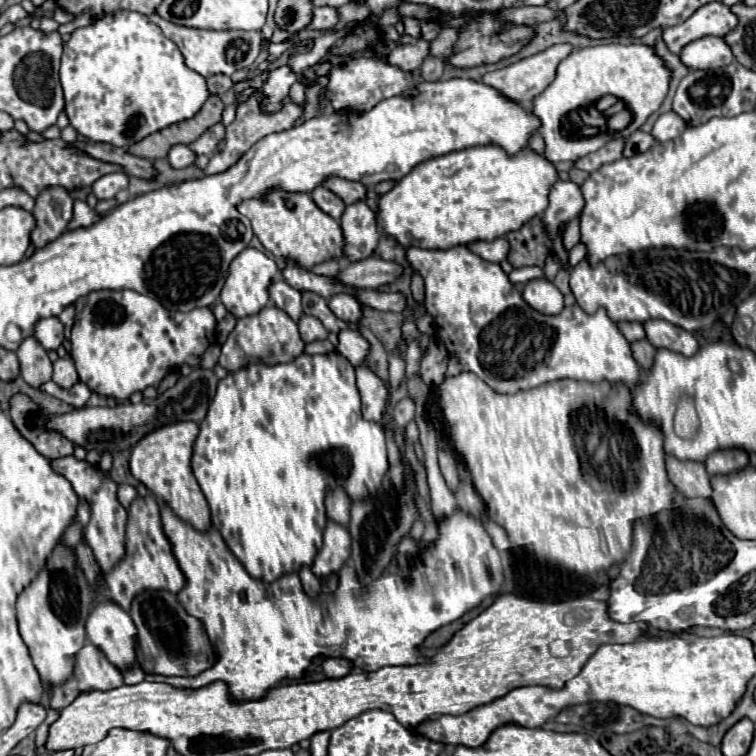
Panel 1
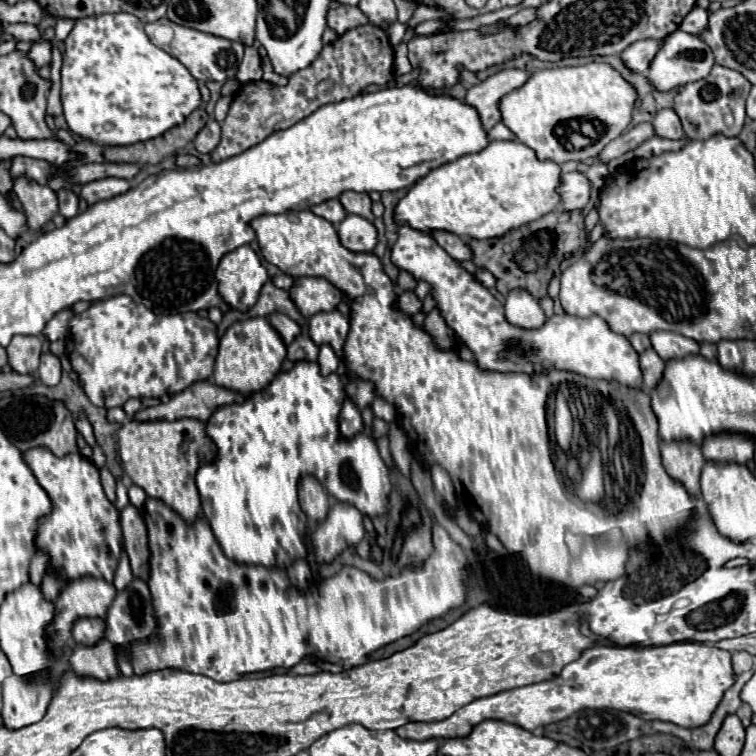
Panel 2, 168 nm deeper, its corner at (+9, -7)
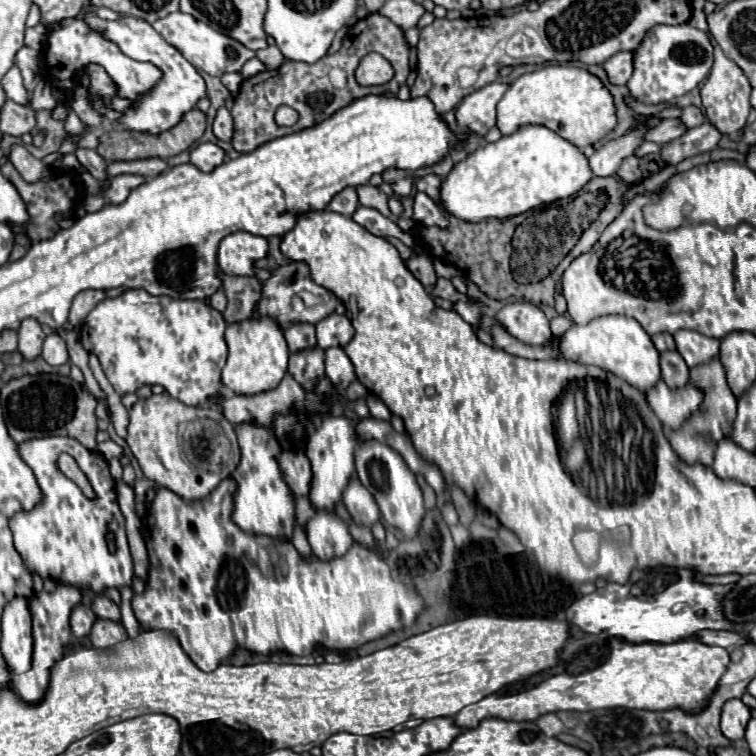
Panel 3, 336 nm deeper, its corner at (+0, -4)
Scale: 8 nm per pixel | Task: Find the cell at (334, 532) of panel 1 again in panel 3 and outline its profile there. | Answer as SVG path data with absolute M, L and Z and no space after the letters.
M356 475L350 479L350 485L344 489L344 505L358 525L370 527L380 519L380 509L378 509L374 497L358 481Z

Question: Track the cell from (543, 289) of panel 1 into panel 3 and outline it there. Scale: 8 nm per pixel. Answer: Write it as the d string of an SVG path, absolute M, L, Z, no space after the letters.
M520 301L520 303L510 303L504 305L496 313L496 321L518 341L526 345L542 345L552 337L550 333L550 323L542 309L534 303Z

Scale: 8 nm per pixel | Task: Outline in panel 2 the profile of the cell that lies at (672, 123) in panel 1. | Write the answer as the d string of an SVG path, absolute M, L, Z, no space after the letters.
M671 108L659 110L651 124L653 124L653 130L655 130L655 134L659 138L667 138L667 140L681 140L681 138L685 138L681 122L679 122L679 116Z

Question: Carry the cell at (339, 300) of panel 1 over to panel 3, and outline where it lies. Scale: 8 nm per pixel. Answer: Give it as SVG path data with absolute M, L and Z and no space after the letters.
M332 313L320 323L316 323L316 337L320 349L344 347L352 339L352 335L354 335L354 327L346 315Z

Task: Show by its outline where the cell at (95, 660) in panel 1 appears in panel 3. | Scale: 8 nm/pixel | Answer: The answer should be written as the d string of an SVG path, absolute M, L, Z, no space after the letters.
M96 619L90 633L92 647L112 647L114 643L120 643L124 639L128 639L128 633L120 621Z

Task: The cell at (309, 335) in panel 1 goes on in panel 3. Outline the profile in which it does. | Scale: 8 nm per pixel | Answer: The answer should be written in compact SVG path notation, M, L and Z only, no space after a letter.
M314 347L292 353L288 373L302 385L302 389L306 389L306 385L310 385L310 381L314 381L318 373L324 373L324 351Z

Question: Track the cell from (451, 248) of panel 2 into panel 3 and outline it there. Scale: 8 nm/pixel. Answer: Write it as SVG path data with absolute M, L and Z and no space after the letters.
M420 191L414 195L414 215L412 215L412 219L414 219L414 223L422 223L422 225L438 225L438 227L448 225L446 217L438 209L438 205L426 193L420 193Z

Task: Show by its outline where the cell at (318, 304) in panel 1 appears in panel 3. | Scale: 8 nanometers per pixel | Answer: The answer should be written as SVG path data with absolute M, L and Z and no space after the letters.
M218 271L218 277L222 279L222 289L228 297L228 307L224 311L226 323L250 319L260 299L262 283L256 277L238 277L238 275L230 277L222 271Z

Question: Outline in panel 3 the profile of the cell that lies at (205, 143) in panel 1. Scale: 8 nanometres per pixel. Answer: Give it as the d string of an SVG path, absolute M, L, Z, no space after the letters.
M220 107L216 117L214 117L214 135L220 139L220 141L230 141L232 139L232 115L226 107Z

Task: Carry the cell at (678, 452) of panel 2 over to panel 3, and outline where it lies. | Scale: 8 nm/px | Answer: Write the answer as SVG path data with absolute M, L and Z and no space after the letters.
M714 357L706 365L694 367L690 371L690 377L706 377L706 381L698 381L698 387L704 389L704 401L702 401L700 409L696 413L692 413L690 419L686 419L682 423L680 429L676 429L676 431L670 433L668 439L670 439L672 449L678 453L678 457L682 461L686 461L688 465L692 465L692 463L712 465L712 457L714 457L716 443L724 437L724 431L732 429L734 413L736 413L736 397L732 395L728 383L726 383L724 367L722 367L722 363L720 363L718 357Z

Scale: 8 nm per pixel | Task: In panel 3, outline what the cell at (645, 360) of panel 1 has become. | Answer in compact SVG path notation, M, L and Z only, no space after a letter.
M666 351L660 355L660 367L662 367L662 379L670 389L680 389L682 385L688 385L690 371L684 363L682 355L678 351Z

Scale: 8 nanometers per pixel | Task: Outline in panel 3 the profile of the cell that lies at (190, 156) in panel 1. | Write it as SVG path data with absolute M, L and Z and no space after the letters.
M200 143L198 147L192 149L190 153L190 161L192 165L196 165L200 171L204 173L210 173L212 169L216 169L218 165L224 163L224 149L218 147L216 143Z

